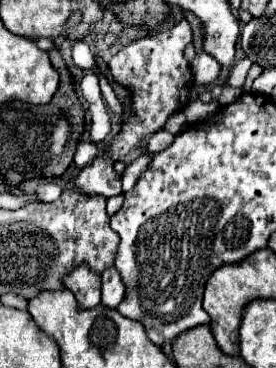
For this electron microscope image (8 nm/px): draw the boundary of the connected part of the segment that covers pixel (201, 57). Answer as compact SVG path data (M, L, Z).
M199 53L191 63L191 71L195 85L213 85L221 75L221 65L211 55Z

